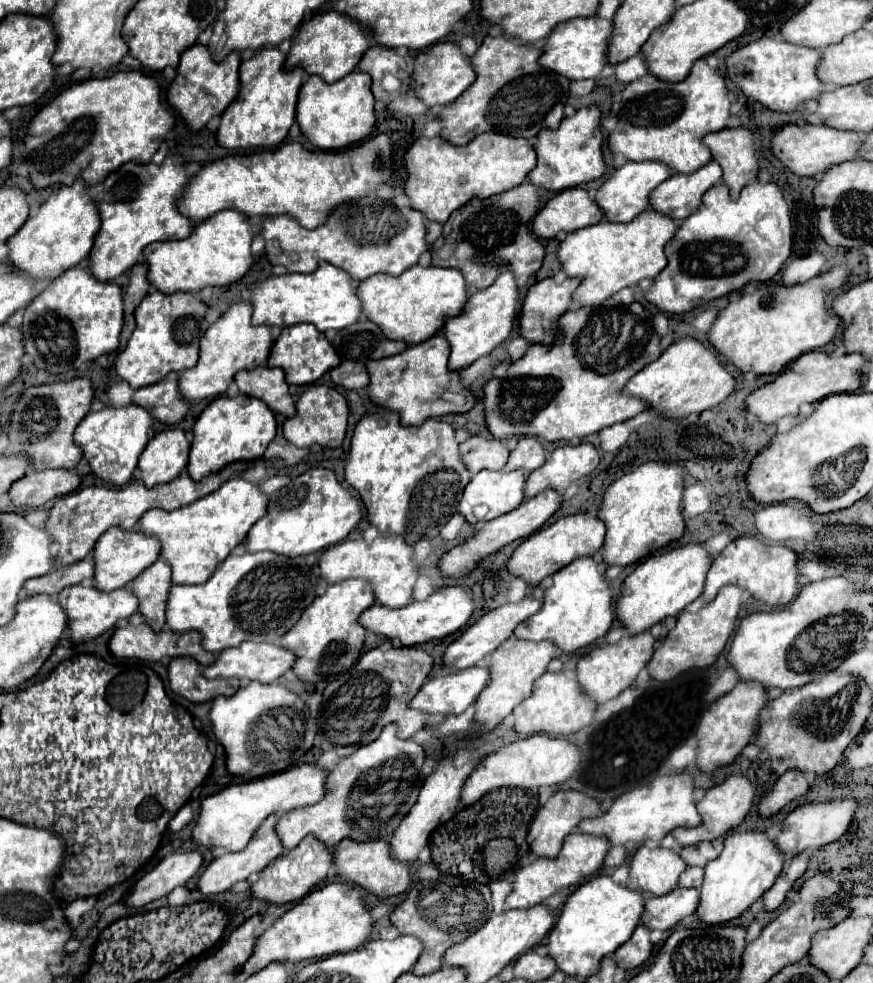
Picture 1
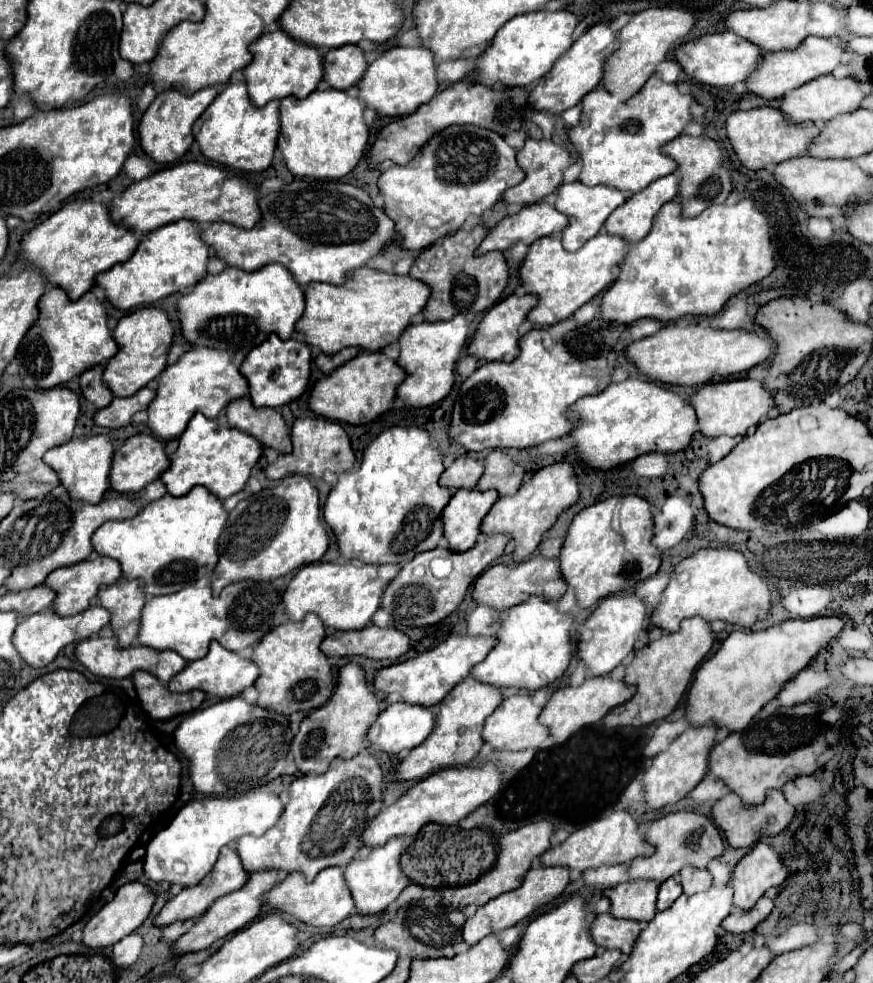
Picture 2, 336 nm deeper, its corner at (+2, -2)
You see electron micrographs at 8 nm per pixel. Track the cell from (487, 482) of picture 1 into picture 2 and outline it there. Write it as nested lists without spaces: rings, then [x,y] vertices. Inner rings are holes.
[[[457,490],[451,496],[445,512],[441,514],[441,520],[445,524],[447,548],[451,552],[465,552],[473,548],[479,538],[479,526],[495,500],[495,490]]]

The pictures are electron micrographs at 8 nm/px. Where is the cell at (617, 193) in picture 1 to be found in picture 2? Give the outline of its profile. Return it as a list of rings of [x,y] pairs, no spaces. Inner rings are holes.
[[[567,182],[567,184],[561,184],[561,188],[557,188],[557,202],[555,202],[555,208],[567,216],[569,224],[565,226],[563,230],[563,246],[569,250],[569,252],[575,252],[579,250],[587,240],[591,240],[605,224],[607,216],[617,208],[621,206],[623,202],[627,200],[627,196],[615,188],[607,188],[607,186],[583,186],[581,182]]]

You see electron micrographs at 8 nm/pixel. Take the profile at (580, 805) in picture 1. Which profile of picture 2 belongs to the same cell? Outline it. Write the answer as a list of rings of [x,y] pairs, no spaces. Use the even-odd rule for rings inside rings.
[[[541,820],[541,822],[527,824],[527,826],[523,826],[523,828],[515,830],[515,832],[509,832],[509,834],[501,836],[499,842],[497,842],[497,860],[495,860],[493,868],[489,872],[485,872],[485,876],[481,876],[479,880],[475,880],[473,884],[447,888],[447,898],[443,894],[445,906],[453,906],[453,908],[467,908],[471,904],[483,906],[489,900],[497,898],[501,892],[515,890],[521,884],[523,874],[531,868],[531,862],[535,858],[539,858],[545,850],[549,850],[549,846],[551,846],[551,842],[549,842],[551,834],[553,834],[553,826],[549,822],[545,822],[545,820]]]

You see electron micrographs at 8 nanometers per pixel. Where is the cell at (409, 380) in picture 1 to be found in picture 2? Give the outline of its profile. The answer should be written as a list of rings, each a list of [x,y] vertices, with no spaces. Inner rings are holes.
[[[363,352],[345,362],[337,372],[321,376],[309,394],[309,408],[329,420],[345,424],[367,424],[387,412],[395,400],[395,390],[405,378],[405,370],[381,352]]]

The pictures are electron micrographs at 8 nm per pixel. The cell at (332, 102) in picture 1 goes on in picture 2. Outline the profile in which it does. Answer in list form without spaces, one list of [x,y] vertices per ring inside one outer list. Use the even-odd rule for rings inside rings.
[[[317,88],[307,98],[281,100],[281,134],[277,148],[291,174],[315,178],[343,178],[361,160],[369,132],[363,120],[363,102],[335,88]]]

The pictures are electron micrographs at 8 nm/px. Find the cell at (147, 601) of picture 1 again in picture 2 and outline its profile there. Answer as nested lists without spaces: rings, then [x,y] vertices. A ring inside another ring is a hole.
[[[119,580],[113,586],[99,588],[97,604],[105,606],[111,614],[111,628],[119,648],[129,648],[139,630],[145,594],[139,580]]]

